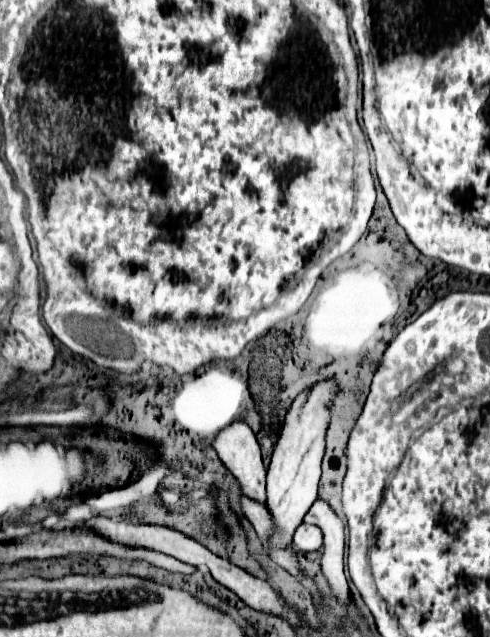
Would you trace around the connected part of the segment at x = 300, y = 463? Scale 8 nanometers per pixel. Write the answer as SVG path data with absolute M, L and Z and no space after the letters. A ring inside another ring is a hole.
M324 378L300 392L284 416L284 424L278 436L278 442L272 452L272 462L268 466L268 510L274 518L276 532L272 544L276 548L286 548L292 542L294 530L302 524L302 518L310 510L312 502L318 496L320 480L320 462L326 452L326 430L334 406L334 396L338 384L334 378Z

